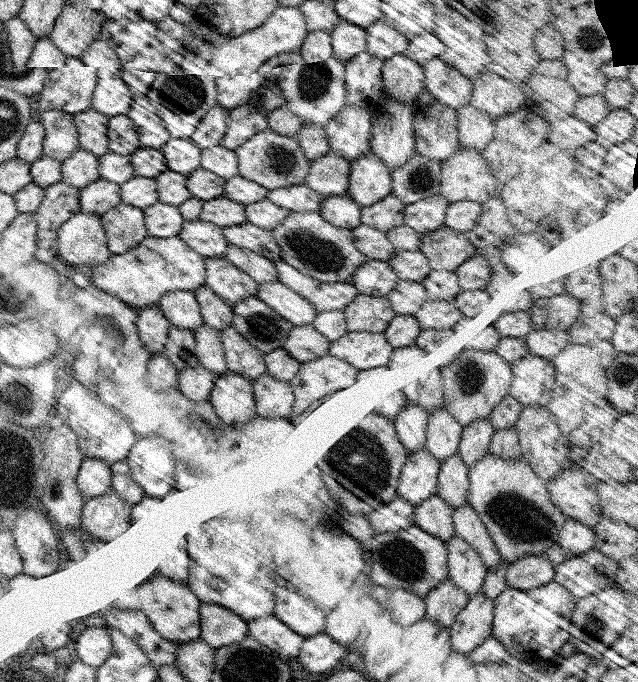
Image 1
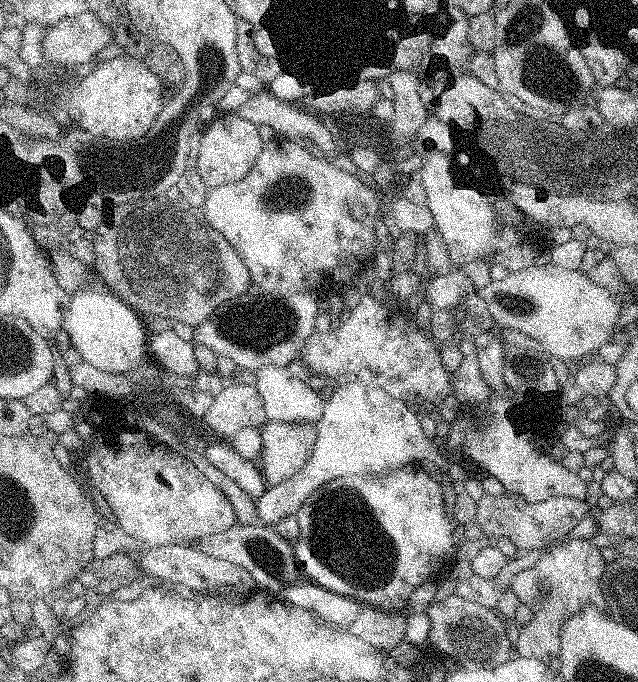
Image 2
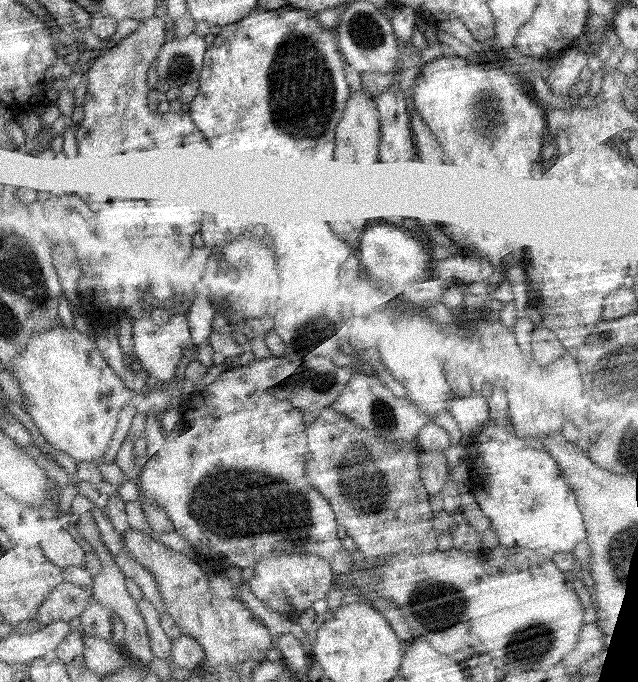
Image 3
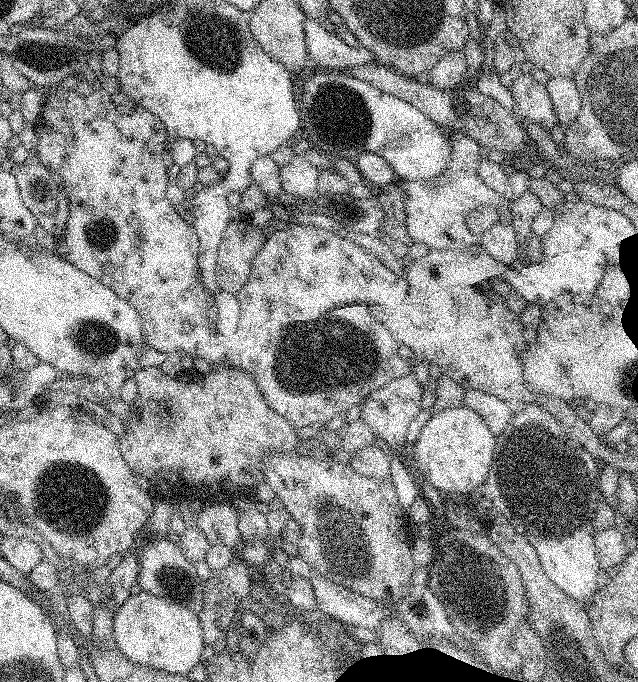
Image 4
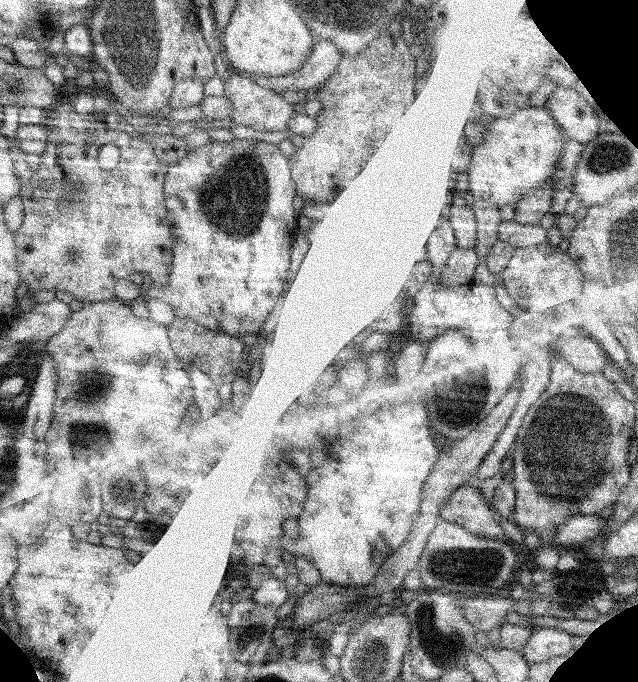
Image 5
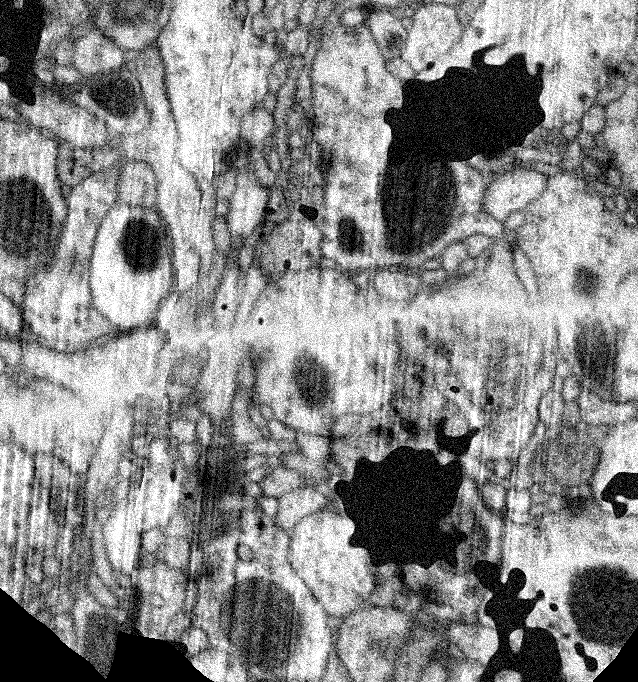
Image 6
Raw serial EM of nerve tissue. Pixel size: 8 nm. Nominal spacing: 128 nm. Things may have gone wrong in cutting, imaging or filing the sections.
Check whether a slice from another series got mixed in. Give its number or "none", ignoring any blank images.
1

